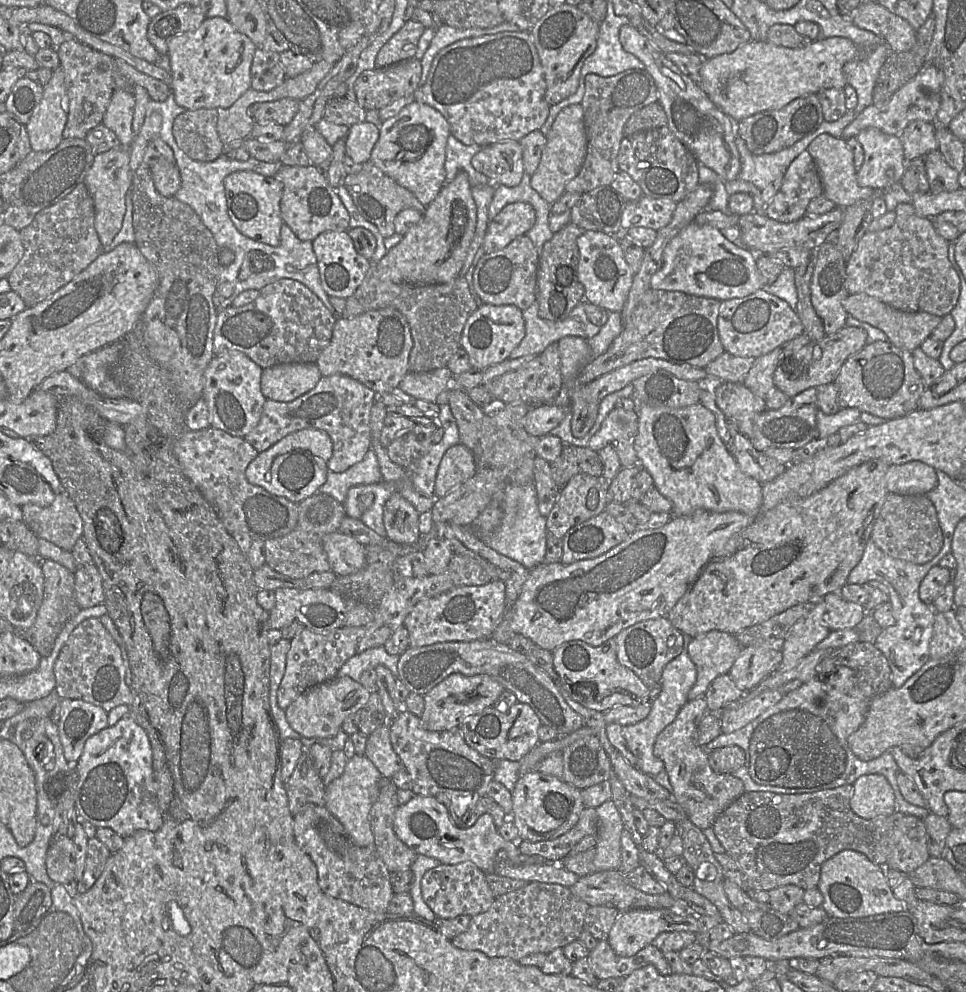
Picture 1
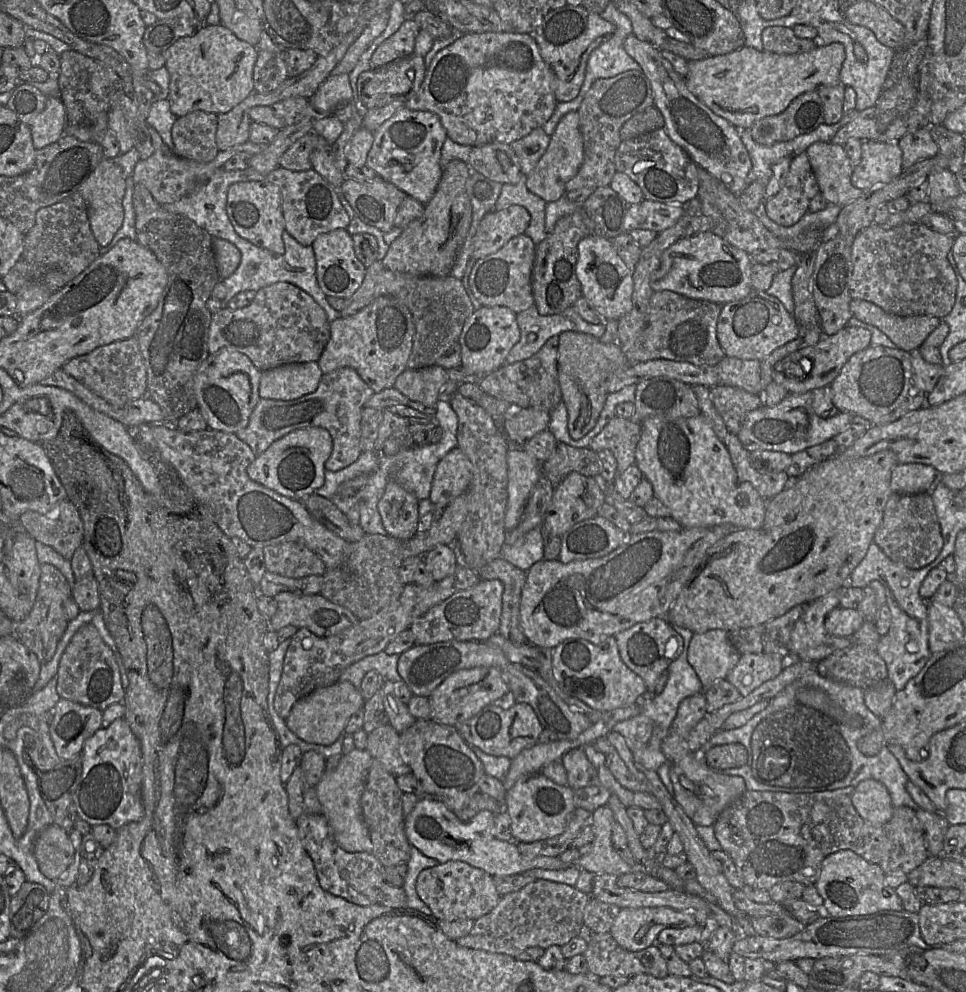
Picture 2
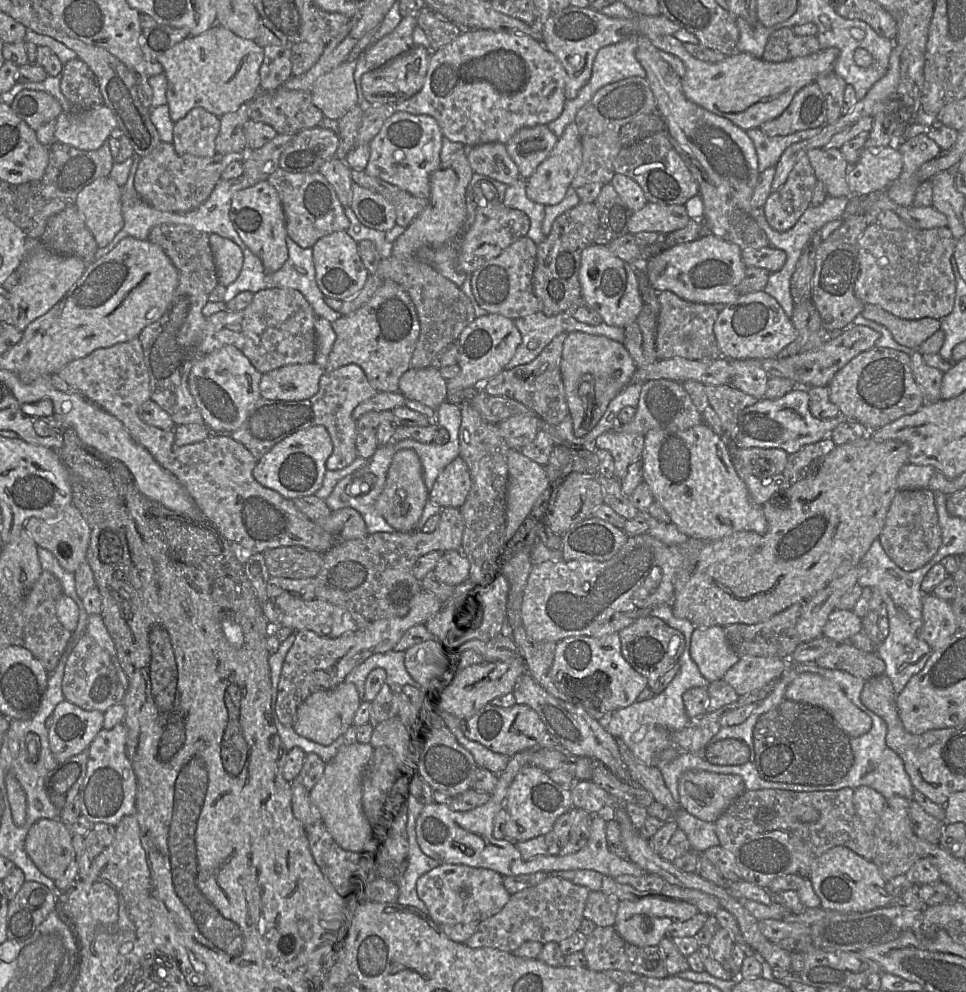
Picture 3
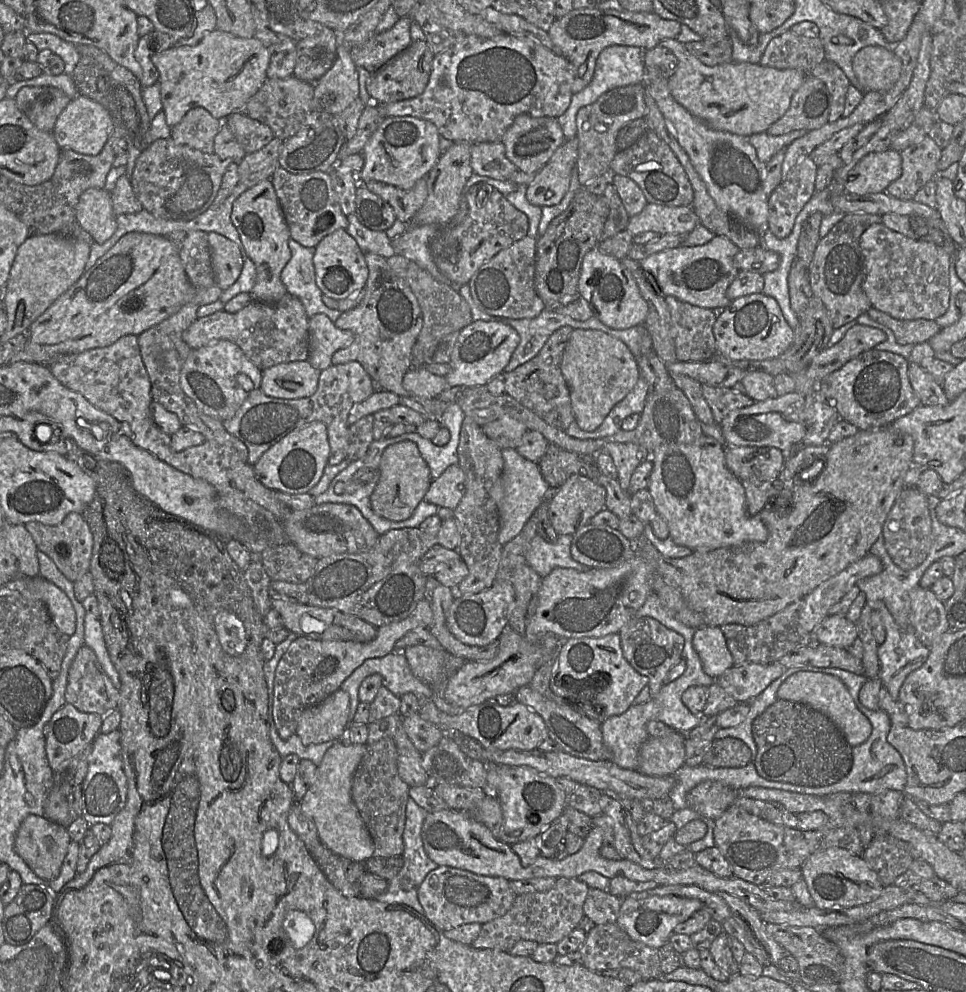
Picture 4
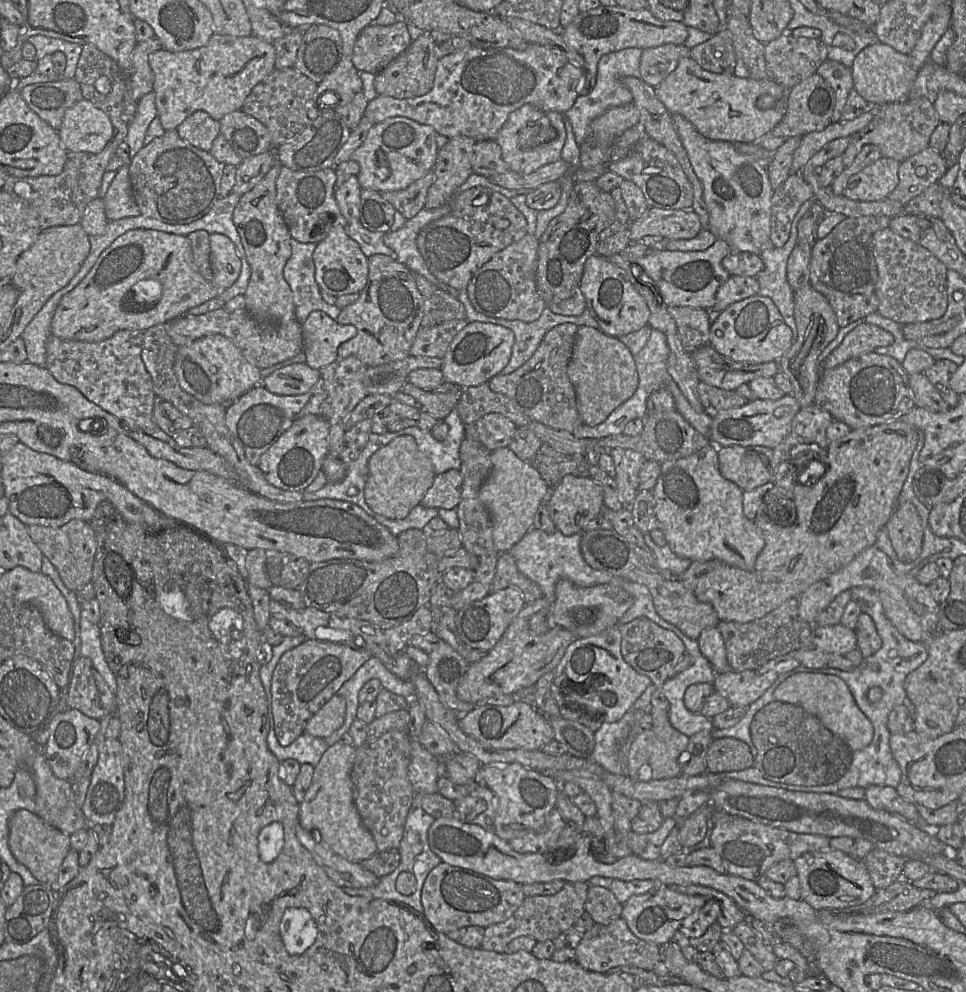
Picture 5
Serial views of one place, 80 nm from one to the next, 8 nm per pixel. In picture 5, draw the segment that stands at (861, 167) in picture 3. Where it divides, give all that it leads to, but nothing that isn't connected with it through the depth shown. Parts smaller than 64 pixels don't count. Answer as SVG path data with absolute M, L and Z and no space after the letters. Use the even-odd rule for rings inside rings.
M881 157L852 175L843 190L849 199L879 201L887 198L899 183L900 162Z

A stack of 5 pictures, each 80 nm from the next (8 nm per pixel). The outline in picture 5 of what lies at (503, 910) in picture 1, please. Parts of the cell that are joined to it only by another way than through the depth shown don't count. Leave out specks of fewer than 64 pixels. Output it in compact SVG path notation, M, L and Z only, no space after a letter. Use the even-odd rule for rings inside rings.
M565 882L563 888L553 895L525 897L520 907L507 920L485 928L480 948L495 952L505 952L514 939L527 936L537 942L554 940L571 927L585 912L589 889L588 882Z

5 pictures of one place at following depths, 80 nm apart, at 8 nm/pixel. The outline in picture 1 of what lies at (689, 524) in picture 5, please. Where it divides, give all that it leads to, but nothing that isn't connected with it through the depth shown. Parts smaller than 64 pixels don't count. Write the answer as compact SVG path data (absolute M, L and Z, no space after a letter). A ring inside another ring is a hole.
M700 402L684 408L638 404L638 433L634 448L638 464L650 473L658 491L672 502L673 515L691 515L697 510L734 511L750 517L761 514L762 484L741 471L718 435L715 415Z

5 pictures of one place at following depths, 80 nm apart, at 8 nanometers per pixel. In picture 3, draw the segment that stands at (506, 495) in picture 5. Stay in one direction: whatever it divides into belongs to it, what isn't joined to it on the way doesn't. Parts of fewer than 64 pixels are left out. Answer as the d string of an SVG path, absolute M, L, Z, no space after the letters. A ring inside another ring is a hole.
M509 449L507 464L506 531L509 539L515 535L536 501L550 486L544 467L526 457L520 449Z

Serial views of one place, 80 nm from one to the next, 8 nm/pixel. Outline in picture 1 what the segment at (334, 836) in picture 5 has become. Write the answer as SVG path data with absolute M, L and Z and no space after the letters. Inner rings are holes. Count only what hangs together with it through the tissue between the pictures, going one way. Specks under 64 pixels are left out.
M355 754L347 759L343 774L326 785L324 806L340 821L353 843L359 847L374 845L369 813L378 798L383 779L385 778L365 755Z

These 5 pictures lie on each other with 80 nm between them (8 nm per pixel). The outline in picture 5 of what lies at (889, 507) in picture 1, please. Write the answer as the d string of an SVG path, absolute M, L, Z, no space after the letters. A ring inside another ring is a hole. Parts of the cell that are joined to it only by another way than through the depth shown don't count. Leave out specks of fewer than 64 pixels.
M910 502L899 503L885 525L892 547L901 562L911 563L921 554L924 530L916 507Z

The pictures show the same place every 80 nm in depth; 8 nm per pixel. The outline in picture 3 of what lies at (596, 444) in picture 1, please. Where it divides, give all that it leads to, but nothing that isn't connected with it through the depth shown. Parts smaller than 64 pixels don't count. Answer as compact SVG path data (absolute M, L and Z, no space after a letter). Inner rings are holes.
M611 430L601 435L598 449L611 453L615 464L615 477L621 481L628 472L628 467L640 462L644 449L644 435Z

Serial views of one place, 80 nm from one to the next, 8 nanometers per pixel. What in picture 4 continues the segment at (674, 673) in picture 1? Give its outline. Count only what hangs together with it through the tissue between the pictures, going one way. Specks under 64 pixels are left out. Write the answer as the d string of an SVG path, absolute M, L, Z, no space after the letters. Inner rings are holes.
M654 592L648 595L645 603L634 616L634 618L640 617L652 617L668 629L683 636L685 640L683 659L686 661L686 670L676 680L663 685L658 695L654 698L651 697L649 685L646 685L627 711L617 716L607 717L601 724L603 742L610 753L610 761L621 768L637 771L639 749L650 737L646 728L647 723L651 720L657 720L682 734L687 734L701 723L702 716L693 714L684 705L682 702L682 694L691 686L709 687L716 681L716 679L713 679L704 672L701 660L693 647L692 641L696 629L686 626L674 618L662 605L659 597Z

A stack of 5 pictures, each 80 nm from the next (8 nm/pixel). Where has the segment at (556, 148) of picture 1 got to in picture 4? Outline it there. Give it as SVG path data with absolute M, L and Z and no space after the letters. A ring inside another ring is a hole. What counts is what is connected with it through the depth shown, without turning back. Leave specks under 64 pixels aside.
M578 139L566 140L527 185L526 198L532 205L545 207L561 202L567 193L578 159Z

